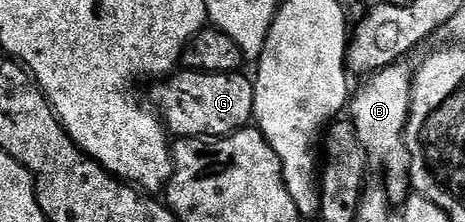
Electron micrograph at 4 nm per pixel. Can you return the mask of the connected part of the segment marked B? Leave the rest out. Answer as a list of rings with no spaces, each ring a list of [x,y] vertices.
[[[396,65],[383,71],[374,72],[359,92],[354,92],[349,103],[349,119],[355,124],[360,135],[361,145],[367,151],[368,160],[383,170],[387,195],[392,204],[402,205],[407,202],[411,186],[411,158],[407,152],[405,132],[407,119],[411,116],[412,68]]]

